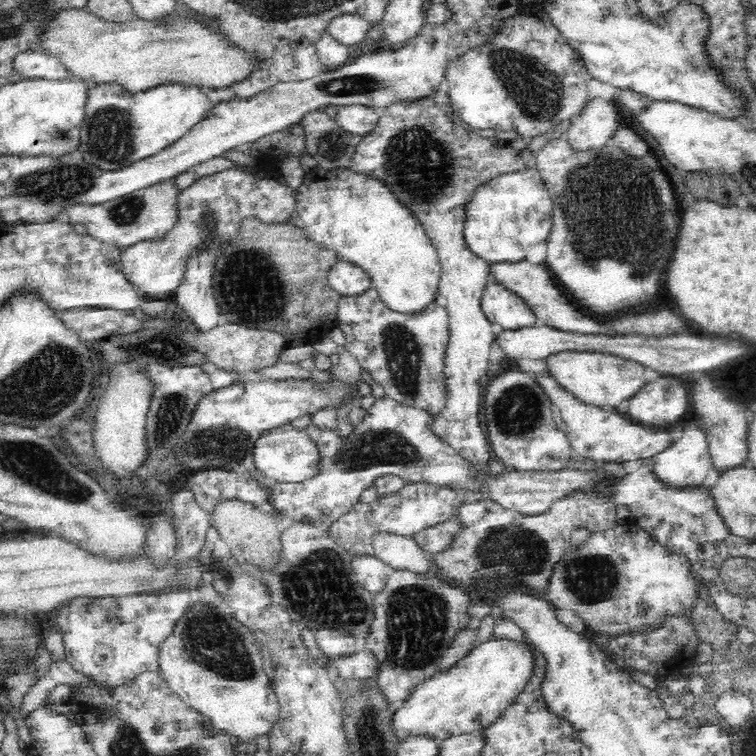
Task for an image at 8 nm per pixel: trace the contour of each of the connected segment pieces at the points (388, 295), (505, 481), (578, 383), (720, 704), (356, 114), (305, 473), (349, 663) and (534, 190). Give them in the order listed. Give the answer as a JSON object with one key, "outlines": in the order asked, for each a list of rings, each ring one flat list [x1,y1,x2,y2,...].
{"outlines":[[[342,170,340,176,344,188,324,188,310,182,310,174,306,173,306,182,303,182,294,194,294,212,290,221,304,229,306,236,314,242,320,243,330,251,336,252,337,260,345,260,361,266,371,278,371,287,377,288,381,299,392,309,398,312,418,312,437,295,440,278,440,265,436,248,426,229,416,218,412,209,386,186,384,180,375,176,368,176,355,170]],[[508,470,508,474,500,478,492,477,488,482,488,498,494,500,515,513,525,516,535,516,544,513,548,506,564,494,570,494,579,489,590,489,593,476,583,476,581,472,572,470,526,472]],[[561,352,546,358,547,368,556,380,578,400,603,407,606,411,620,410,620,404,636,396,649,382,646,366,621,356,600,352]],[[728,692,728,694,722,694,722,698,718,698,716,702,716,710,718,714,724,718,724,722,734,730,742,730,748,722,748,718,752,716,754,712,754,706,752,706,752,700,740,692]],[[358,104,340,106,336,119,342,128,354,134,364,135,374,128,381,115,380,108]],[[290,422,263,431,258,440,255,440,252,453,258,473,272,482,304,481,314,476,319,468,318,448,304,429,295,428]],[[368,650,356,651,344,658,330,659,330,662,344,678,356,680,378,677,381,667,378,657]],[[524,167,476,184,464,204,462,225,468,249,491,266,522,261,534,244,547,240,553,225,553,200,540,171]]]}

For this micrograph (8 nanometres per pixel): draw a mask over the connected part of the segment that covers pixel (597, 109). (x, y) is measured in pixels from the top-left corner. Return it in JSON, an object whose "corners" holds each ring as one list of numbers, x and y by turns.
{"corners":[[600,97,589,100,583,113,572,119,572,124,567,130,567,141,574,151,600,150,612,142,613,136,620,128,620,116,612,102,606,102]]}

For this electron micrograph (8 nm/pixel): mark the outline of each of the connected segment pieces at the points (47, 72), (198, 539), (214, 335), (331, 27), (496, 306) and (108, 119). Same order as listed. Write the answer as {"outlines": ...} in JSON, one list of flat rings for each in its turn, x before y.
{"outlines":[[[39,49,16,54,13,67,23,79,60,80,69,76,58,57]],[[187,490,177,492,173,498,172,515,176,521,175,556,186,560,200,552,205,544,206,533,211,526,211,514,198,506]],[[227,322,221,326,216,325,208,330,194,330,194,333,187,336,192,346,202,352,207,352,209,362,217,364,220,368,233,368,240,372,248,372,254,368,264,368,276,362,278,354,286,347,286,337,280,334,279,330,271,328,252,328,245,324]],[[342,14,328,22,326,28,328,34,337,42,349,45,357,45,368,37,372,24,364,17,354,14]],[[496,279,487,282,481,307,490,320,499,323,504,329,539,324,539,318,524,298]],[[118,82,92,85,80,134,78,157,98,168,114,169,158,154,202,119,212,102,200,87,166,84,132,93]]]}

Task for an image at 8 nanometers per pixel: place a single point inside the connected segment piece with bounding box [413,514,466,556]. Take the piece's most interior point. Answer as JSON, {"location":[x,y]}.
{"location":[434,539]}

